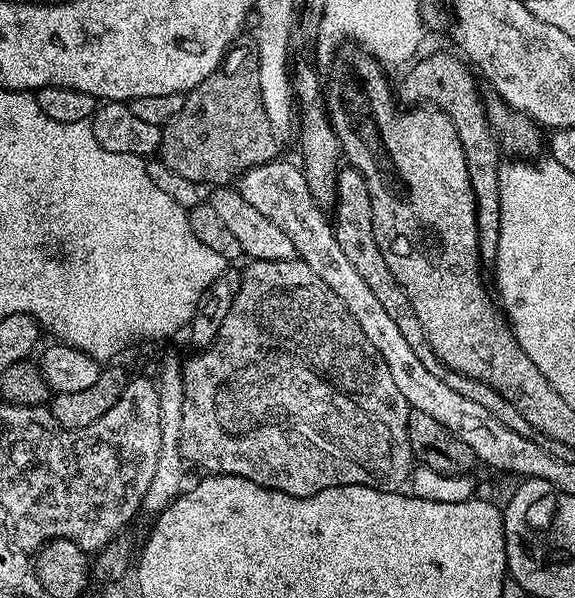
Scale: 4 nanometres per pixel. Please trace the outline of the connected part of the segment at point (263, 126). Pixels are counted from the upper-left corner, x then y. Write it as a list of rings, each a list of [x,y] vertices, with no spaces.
[[[237,41],[229,47],[228,52],[224,55],[224,60],[220,63],[220,67],[214,73],[210,73],[210,77],[206,77],[206,81],[202,81],[202,85],[198,85],[193,91],[184,95],[184,104],[180,112],[174,116],[168,123],[160,128],[160,150],[158,159],[161,159],[174,174],[180,179],[185,179],[188,183],[212,183],[211,185],[228,185],[233,182],[241,173],[254,169],[263,163],[273,162],[277,158],[276,146],[278,140],[274,129],[270,125],[270,117],[266,117],[266,109],[262,109],[262,89],[258,89],[258,49],[255,42]]]

